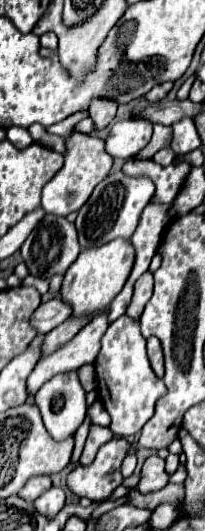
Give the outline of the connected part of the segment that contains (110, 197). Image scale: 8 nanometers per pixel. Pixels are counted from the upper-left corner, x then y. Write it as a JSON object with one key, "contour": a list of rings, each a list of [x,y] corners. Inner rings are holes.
{"contour":[[[112,171],[90,195],[90,199],[82,205],[76,217],[76,229],[80,237],[80,247],[100,247],[108,241],[114,241],[118,237],[130,239],[132,233],[138,227],[138,219],[142,209],[148,205],[148,201],[154,195],[154,183],[146,177],[128,177],[122,171]]]}

